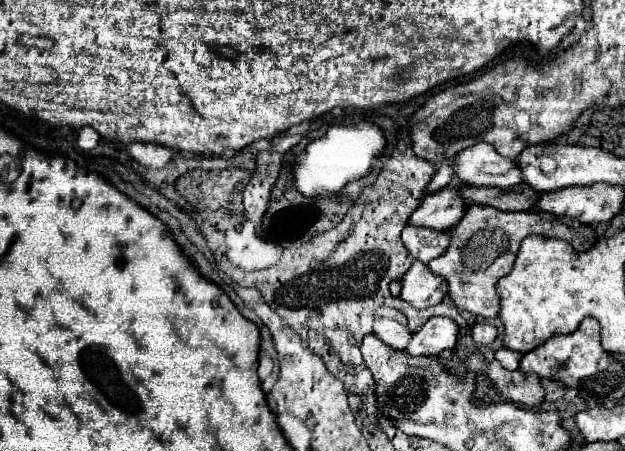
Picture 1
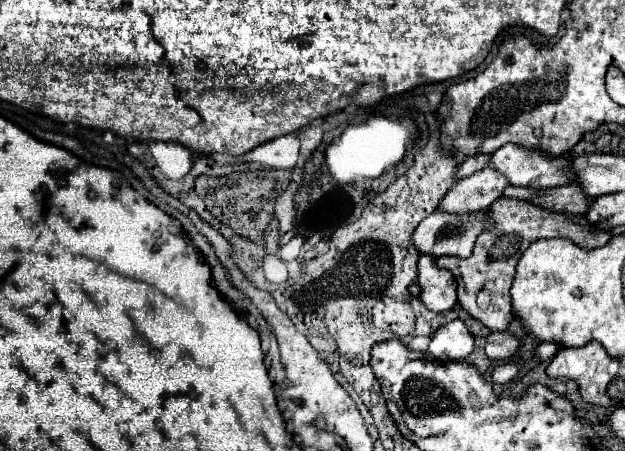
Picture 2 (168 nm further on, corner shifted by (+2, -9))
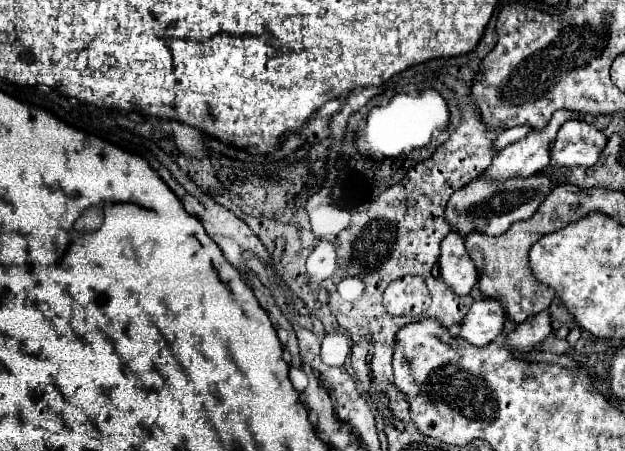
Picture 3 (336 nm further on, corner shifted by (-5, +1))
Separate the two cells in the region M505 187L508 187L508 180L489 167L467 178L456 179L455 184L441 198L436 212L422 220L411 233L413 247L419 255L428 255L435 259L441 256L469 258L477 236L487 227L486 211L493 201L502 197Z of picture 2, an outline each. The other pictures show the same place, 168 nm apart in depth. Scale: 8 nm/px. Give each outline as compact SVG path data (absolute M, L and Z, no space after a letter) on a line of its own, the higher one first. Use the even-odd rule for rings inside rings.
M489 167L483 168L467 178L456 179L436 211L456 216L488 211L493 201L502 197L505 187L508 180L504 176Z
M436 211L418 224L415 231L411 233L411 240L419 255L428 255L435 259L441 256L465 259L471 256L477 236L483 232L483 229L486 229L487 223L488 216L486 211L467 216L456 216Z

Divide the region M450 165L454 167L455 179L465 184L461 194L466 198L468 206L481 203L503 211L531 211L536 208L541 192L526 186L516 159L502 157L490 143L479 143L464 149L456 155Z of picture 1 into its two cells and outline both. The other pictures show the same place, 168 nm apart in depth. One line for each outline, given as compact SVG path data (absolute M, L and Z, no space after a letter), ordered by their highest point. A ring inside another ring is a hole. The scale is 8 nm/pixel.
M479 143L464 149L450 162L456 180L466 186L516 187L523 182L516 159L502 157L490 143Z
M522 182L516 187L509 188L491 186L473 187L464 185L462 186L461 194L466 198L468 206L474 203L481 203L498 207L503 211L531 211L536 208L541 192L536 191L536 189L531 186L526 186L525 182Z

